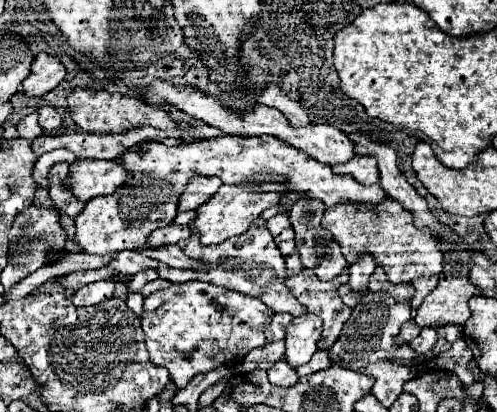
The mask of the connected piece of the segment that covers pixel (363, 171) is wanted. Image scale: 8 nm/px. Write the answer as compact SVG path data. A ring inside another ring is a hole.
M354 156L346 164L336 164L332 168L336 174L350 174L362 184L376 184L378 182L378 168L372 156Z

